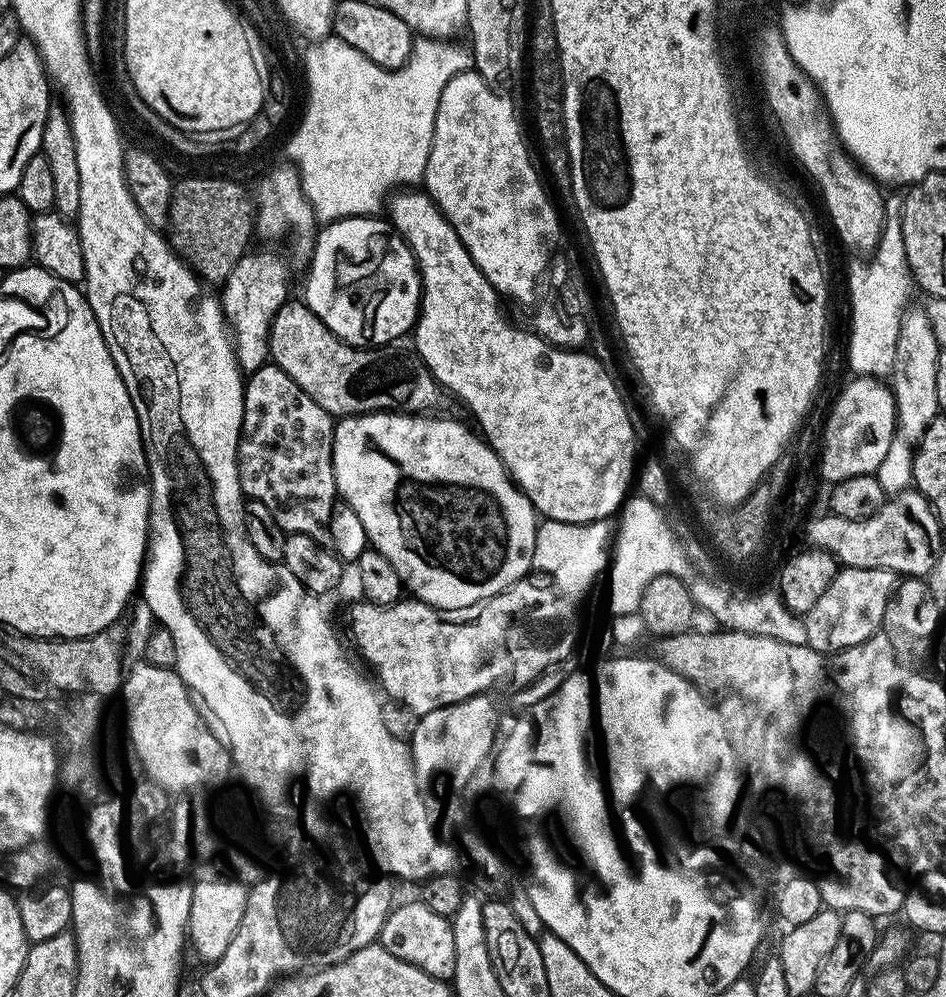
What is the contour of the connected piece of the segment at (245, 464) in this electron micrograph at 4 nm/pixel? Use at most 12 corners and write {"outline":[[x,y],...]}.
{"outline":[[271,362],[244,385],[240,491],[324,542],[334,418]]}

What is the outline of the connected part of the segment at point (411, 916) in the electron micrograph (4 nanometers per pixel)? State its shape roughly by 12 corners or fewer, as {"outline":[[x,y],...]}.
{"outline":[[397,903],[378,937],[439,980],[454,974],[451,919]]}

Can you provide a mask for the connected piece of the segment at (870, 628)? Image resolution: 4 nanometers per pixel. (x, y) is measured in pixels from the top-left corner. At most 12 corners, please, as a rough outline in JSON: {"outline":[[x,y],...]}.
{"outline":[[841,567],[816,604],[836,650],[881,631],[897,573]]}

